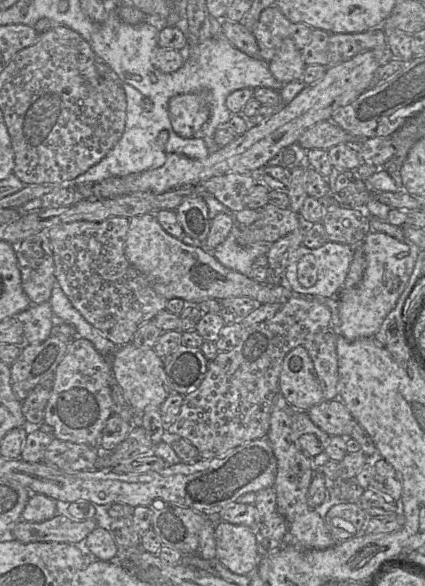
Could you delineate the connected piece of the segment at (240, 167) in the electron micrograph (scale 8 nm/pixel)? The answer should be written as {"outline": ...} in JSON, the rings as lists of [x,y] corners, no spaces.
{"outline":[[[365,51],[340,64],[328,66],[321,80],[307,85],[289,104],[282,105],[270,118],[258,125],[250,125],[244,134],[210,153],[205,159],[191,159],[183,154],[172,153],[165,164],[157,169],[108,178],[90,187],[77,187],[82,198],[106,199],[133,193],[162,194],[231,173],[260,173],[282,149],[297,143],[305,131],[317,123],[330,120],[335,111],[350,104],[366,91],[380,66],[373,51]]]}

